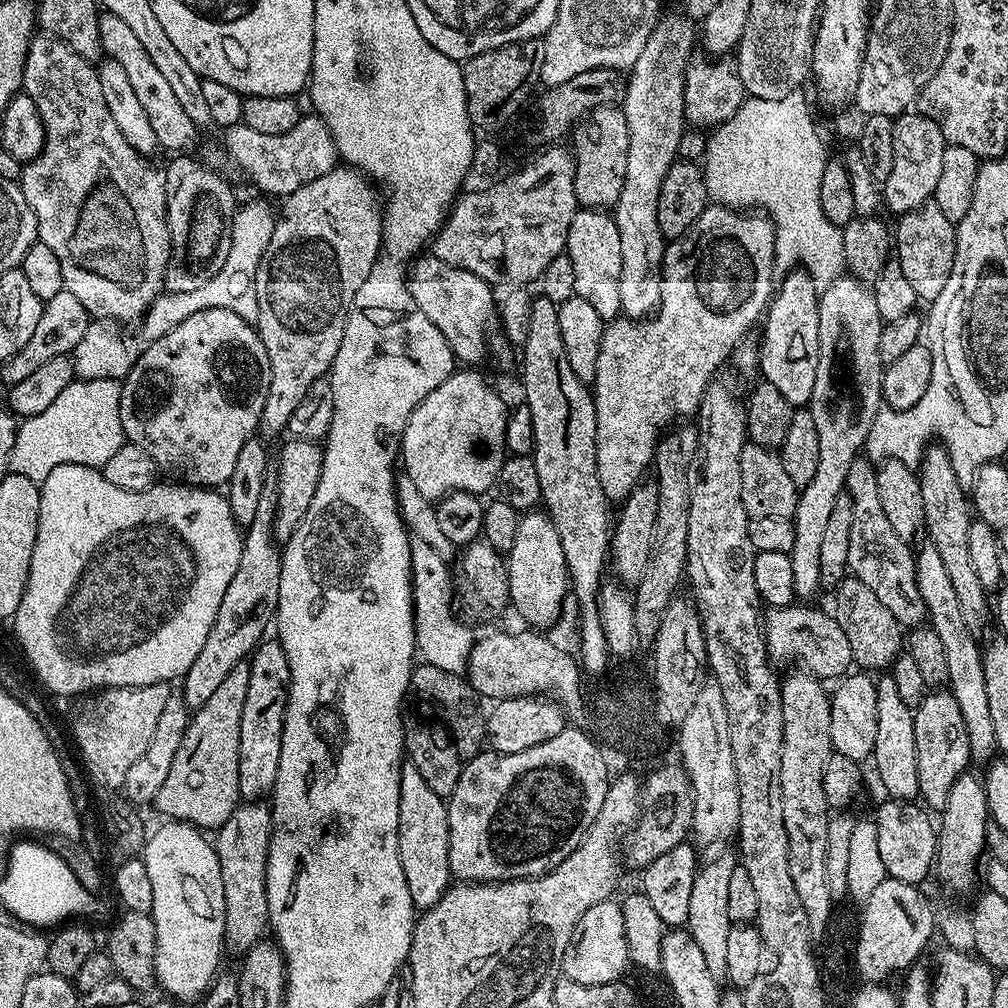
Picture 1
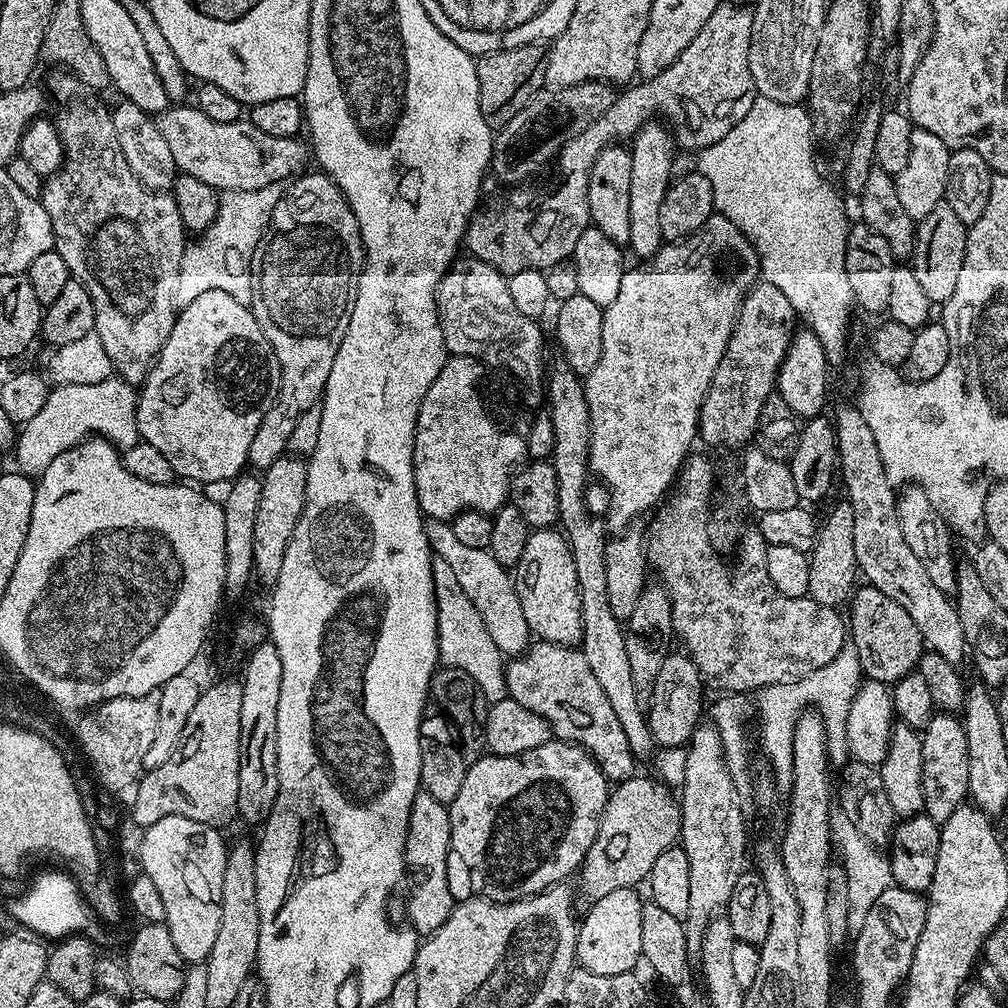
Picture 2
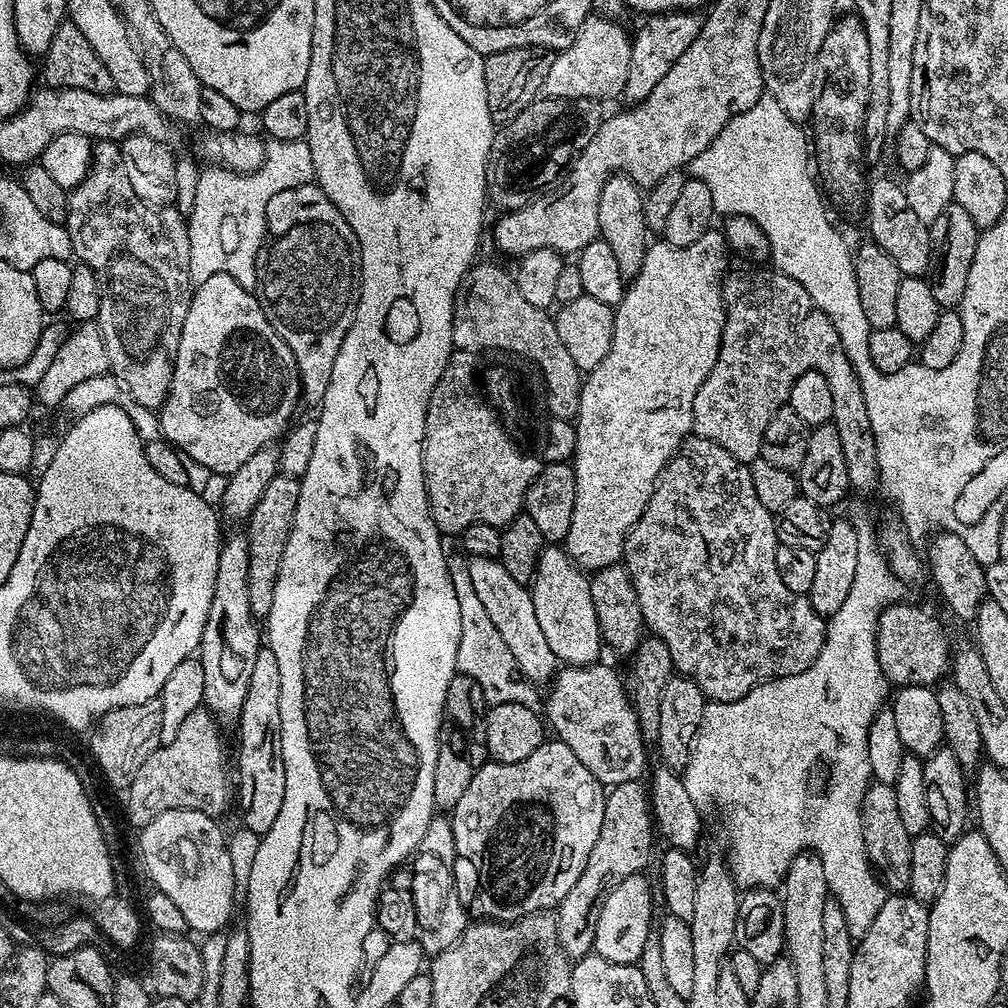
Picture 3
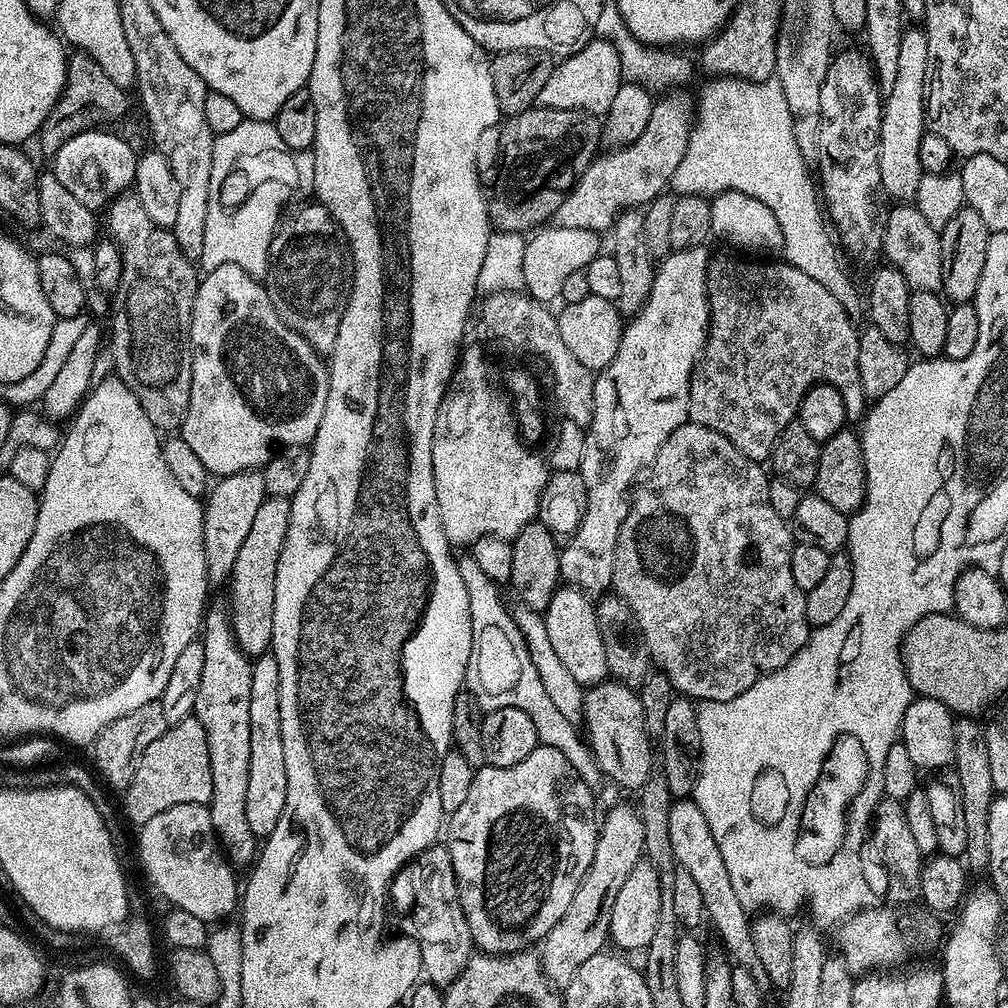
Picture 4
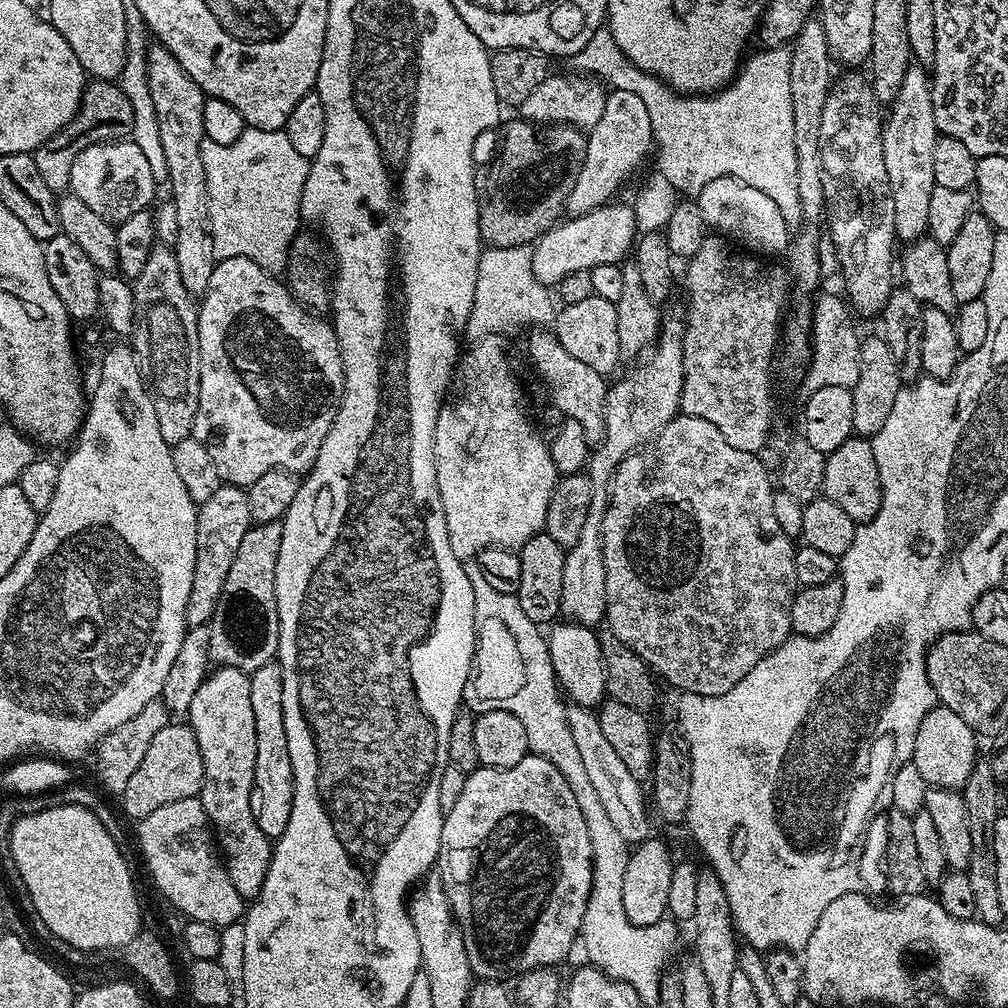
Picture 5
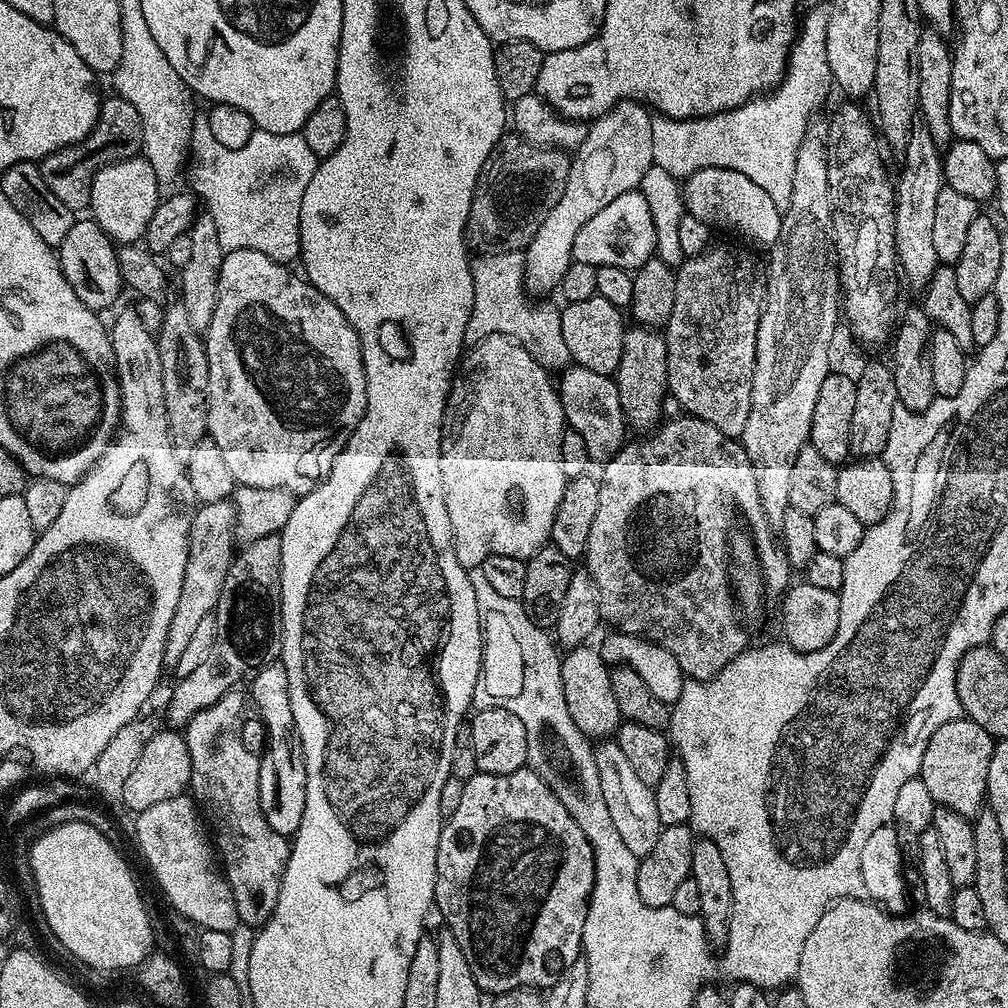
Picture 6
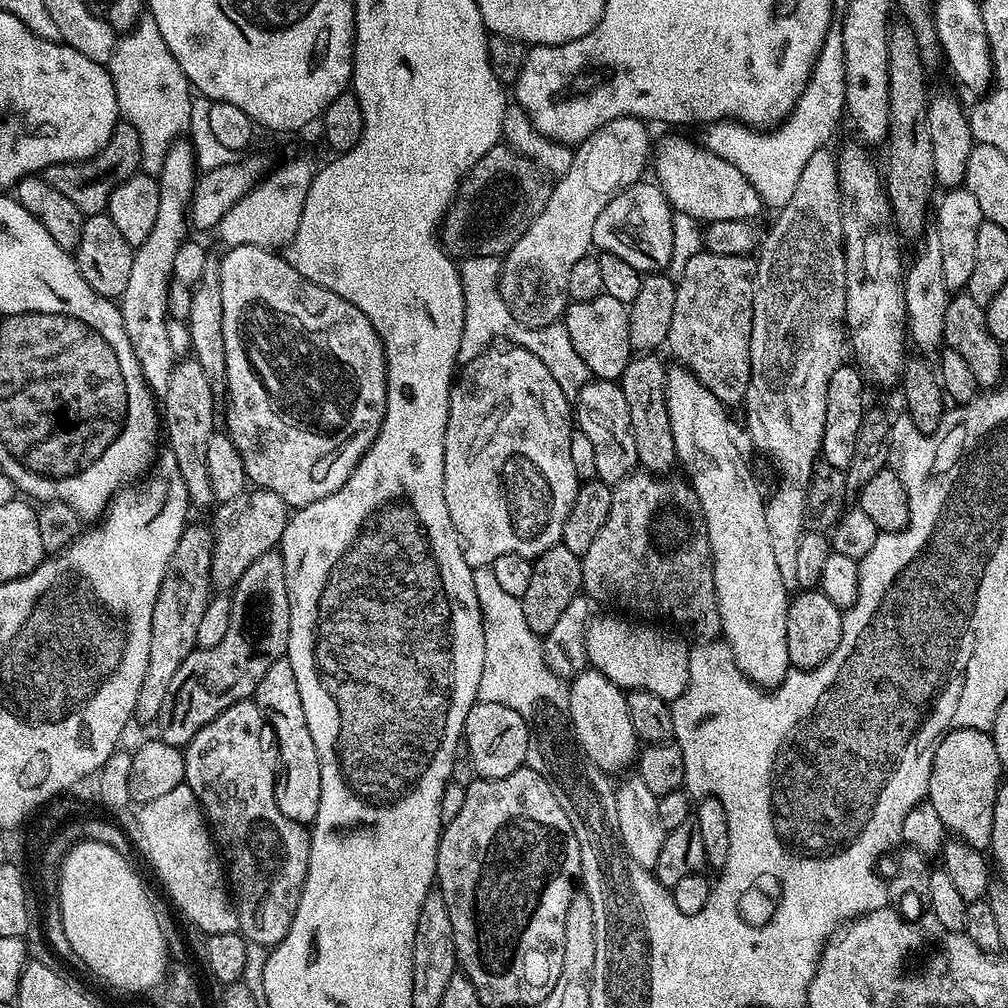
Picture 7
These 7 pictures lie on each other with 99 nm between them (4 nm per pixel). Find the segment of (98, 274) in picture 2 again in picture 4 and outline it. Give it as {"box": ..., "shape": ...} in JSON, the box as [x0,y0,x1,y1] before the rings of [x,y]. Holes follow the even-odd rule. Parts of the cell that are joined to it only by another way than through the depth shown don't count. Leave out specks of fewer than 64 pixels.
{"box":[107,194,198,434],"shape":[[[121,194],[107,205],[108,232],[113,244],[120,250],[124,305],[111,313],[112,318],[112,360],[116,363],[115,375],[138,398],[146,418],[161,433],[172,434],[179,429],[186,410],[190,406],[190,382],[192,381],[192,354],[190,351],[190,322],[196,288],[198,268],[193,261],[182,254],[171,231],[156,225],[142,208],[135,194]]]}

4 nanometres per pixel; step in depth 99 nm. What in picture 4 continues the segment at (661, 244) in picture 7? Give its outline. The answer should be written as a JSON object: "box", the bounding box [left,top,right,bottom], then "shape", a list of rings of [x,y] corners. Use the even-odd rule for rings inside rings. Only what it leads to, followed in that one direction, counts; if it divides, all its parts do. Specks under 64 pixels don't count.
{"box":[522,226,601,301],"shape":[[[544,226],[533,231],[527,237],[526,254],[522,258],[523,291],[534,300],[555,301],[562,290],[562,282],[566,282],[566,277],[575,272],[583,272],[593,258],[601,255],[600,240],[601,237],[590,230]]]}

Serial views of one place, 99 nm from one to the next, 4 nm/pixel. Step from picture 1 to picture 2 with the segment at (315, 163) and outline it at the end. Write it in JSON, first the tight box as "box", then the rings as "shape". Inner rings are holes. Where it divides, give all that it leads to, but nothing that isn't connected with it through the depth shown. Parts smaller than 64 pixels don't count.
{"box":[155,106,310,193],"shape":[[[169,106],[159,113],[155,117],[157,128],[170,144],[177,173],[198,178],[198,182],[206,182],[217,193],[262,190],[271,184],[291,181],[310,160],[310,148],[305,141],[303,144],[303,139],[273,138],[271,134],[262,134],[251,119],[214,122],[200,108],[180,107],[184,106]]]}

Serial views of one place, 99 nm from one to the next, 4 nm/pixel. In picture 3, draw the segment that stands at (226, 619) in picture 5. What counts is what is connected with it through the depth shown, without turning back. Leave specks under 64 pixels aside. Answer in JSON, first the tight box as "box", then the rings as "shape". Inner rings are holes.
{"box":[246,474,300,618],"shape":[[[277,474],[270,478],[266,490],[262,490],[262,498],[258,498],[258,506],[254,506],[247,518],[246,535],[250,542],[248,585],[253,617],[266,618],[270,614],[270,606],[274,606],[274,586],[278,582],[278,570],[282,570],[282,554],[286,554],[286,542],[290,538],[294,514],[298,510],[299,493],[300,481],[297,477]]]}

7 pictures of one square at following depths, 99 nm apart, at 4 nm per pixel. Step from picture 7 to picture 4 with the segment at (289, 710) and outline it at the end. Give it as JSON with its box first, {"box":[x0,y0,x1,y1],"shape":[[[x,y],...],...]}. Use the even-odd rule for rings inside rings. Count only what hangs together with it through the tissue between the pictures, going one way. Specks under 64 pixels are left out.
{"box":[246,650,286,838],"shape":[[[271,650],[252,660],[250,674],[250,770],[246,782],[246,823],[257,838],[274,834],[278,818],[286,806],[286,754],[282,751],[282,718],[280,717],[280,675],[278,658]]]}

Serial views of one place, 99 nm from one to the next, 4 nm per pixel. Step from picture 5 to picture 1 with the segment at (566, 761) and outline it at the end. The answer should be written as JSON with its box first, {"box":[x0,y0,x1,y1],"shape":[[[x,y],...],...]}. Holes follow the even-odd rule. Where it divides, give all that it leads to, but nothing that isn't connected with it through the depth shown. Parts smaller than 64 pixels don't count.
{"box":[412,540,474,673],"shape":[[[412,540],[412,611],[416,614],[416,646],[418,649],[418,656],[423,663],[430,666],[439,666],[441,670],[450,670],[451,672],[463,673],[468,667],[468,656],[472,652],[472,645],[474,643],[474,635],[464,624],[459,624],[458,621],[452,617],[452,612],[448,607],[454,604],[454,572],[450,567],[448,569],[449,561],[442,554],[438,554],[438,550],[434,550],[430,546],[426,546],[426,542],[421,540]]]}

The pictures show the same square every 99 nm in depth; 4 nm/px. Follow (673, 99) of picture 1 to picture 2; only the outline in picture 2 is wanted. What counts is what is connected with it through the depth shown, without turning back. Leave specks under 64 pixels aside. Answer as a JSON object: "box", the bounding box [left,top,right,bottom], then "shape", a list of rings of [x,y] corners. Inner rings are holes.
{"box":[627,122,674,258],"shape":[[[649,122],[632,137],[630,141],[632,165],[630,166],[630,238],[627,247],[636,256],[651,258],[661,248],[658,230],[658,210],[666,194],[671,179],[670,164],[674,153],[674,141],[667,131],[664,132]]]}

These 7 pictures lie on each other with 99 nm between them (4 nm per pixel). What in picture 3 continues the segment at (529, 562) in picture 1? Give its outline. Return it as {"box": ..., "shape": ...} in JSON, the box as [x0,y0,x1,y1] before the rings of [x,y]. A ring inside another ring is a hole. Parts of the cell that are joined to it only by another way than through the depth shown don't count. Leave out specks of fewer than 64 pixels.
{"box":[530,546,602,668],"shape":[[[545,546],[540,551],[540,557],[536,563],[536,574],[530,581],[530,591],[534,602],[534,614],[538,614],[542,634],[546,634],[546,642],[550,642],[550,650],[554,650],[557,661],[561,665],[573,668],[597,663],[601,659],[602,641],[598,614],[594,614],[594,598],[590,594],[590,579],[576,562],[570,559],[563,547]]]}

